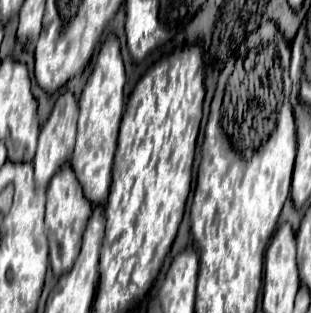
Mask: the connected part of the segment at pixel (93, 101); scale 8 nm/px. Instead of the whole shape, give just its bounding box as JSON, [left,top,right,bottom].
[72,36,126,206]

